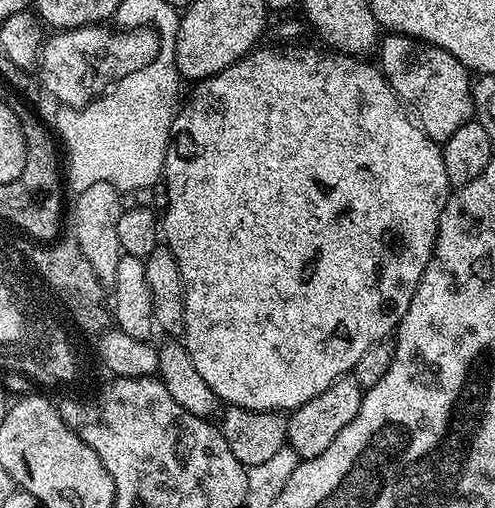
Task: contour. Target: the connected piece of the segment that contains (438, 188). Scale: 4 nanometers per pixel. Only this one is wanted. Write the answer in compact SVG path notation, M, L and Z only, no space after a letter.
M271 46L256 47L217 75L211 76L208 80L198 81L192 87L195 89L192 90L191 97L188 100L186 97L185 103L175 113L163 167L163 180L165 185L167 184L167 213L162 213L161 216L161 236L165 241L166 248L173 254L173 258L177 258L177 266L181 270L183 297L185 298L185 326L182 339L189 350L189 358L193 358L193 366L197 366L201 378L205 378L205 382L209 382L209 390L213 390L213 394L219 397L224 405L280 414L290 413L305 402L309 402L309 398L317 398L317 394L321 394L321 390L333 386L333 382L337 382L342 376L346 376L354 370L357 366L357 358L361 358L361 354L365 354L365 350L369 350L369 346L373 346L373 342L388 339L398 329L405 310L409 310L409 302L413 302L413 294L425 274L425 266L431 260L435 249L435 239L439 233L439 219L443 213L443 207L447 205L449 195L442 147L419 129L399 95L391 89L391 83L385 79L382 71L374 63L366 64L366 59L336 54L331 50L318 52L315 48L295 47L299 46L284 47L287 48L284 52L274 52L275 48Z

